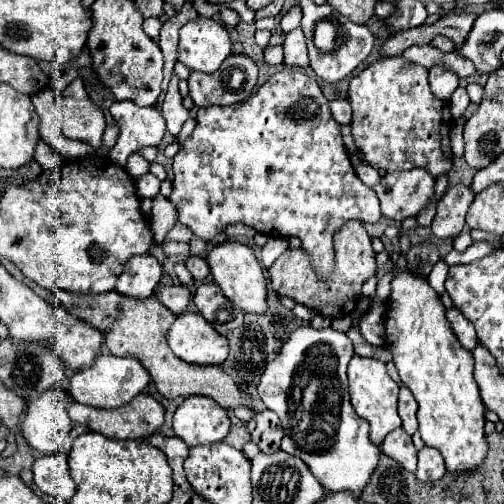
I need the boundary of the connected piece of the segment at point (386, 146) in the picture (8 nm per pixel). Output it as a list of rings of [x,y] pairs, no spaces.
[[[379,58],[349,82],[349,104],[353,108],[353,140],[365,158],[383,172],[425,166],[435,178],[451,170],[449,148],[451,112],[449,104],[433,96],[427,70],[405,58]]]

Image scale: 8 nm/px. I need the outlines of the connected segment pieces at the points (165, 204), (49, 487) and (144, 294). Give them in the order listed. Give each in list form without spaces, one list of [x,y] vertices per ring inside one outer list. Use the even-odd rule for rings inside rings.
[[[157,194],[157,196],[153,198],[153,210],[151,210],[151,214],[153,214],[151,232],[153,232],[153,236],[155,236],[155,242],[157,242],[157,244],[163,244],[167,232],[169,232],[169,230],[173,228],[173,224],[177,222],[173,204],[171,204],[165,196]]]
[[[49,454],[49,456],[37,458],[31,470],[35,474],[35,484],[39,486],[39,490],[51,496],[57,496],[65,502],[73,496],[75,484],[69,476],[67,454]]]
[[[135,256],[135,260],[129,260],[125,266],[125,272],[121,272],[115,290],[133,298],[149,298],[159,284],[161,274],[163,268],[155,256]]]

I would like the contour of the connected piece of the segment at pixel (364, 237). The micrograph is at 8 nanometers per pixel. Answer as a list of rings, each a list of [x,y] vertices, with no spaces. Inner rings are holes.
[[[349,220],[345,226],[341,226],[333,238],[335,244],[335,274],[329,282],[317,282],[313,276],[313,268],[309,264],[309,258],[303,254],[303,250],[285,250],[273,266],[267,270],[269,280],[275,288],[277,294],[289,296],[295,302],[319,312],[321,316],[329,318],[339,318],[339,316],[349,316],[361,298],[361,286],[365,280],[369,280],[375,274],[375,252],[371,248],[371,238],[359,220]]]

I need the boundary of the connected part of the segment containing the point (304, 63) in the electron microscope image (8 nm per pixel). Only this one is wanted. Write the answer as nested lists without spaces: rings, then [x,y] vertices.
[[[295,28],[289,34],[285,34],[283,50],[285,50],[285,66],[289,66],[289,68],[307,68],[309,66],[307,46],[305,46],[301,28]]]

